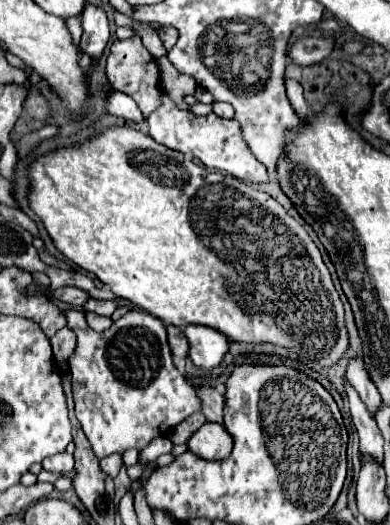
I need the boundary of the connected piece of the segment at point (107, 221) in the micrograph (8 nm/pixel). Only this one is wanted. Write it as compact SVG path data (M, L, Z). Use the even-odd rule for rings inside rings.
M129 127L107 129L99 137L93 137L77 147L59 149L55 153L41 157L39 161L31 163L29 179L31 179L29 205L45 223L45 229L49 231L55 247L61 253L65 253L65 257L69 257L73 263L77 263L81 269L101 279L113 291L113 295L117 295L119 299L127 299L135 307L159 317L165 325L175 325L179 329L185 329L187 325L205 325L223 333L229 341L253 343L253 345L271 343L291 351L305 349L309 351L309 359L313 359L313 363L317 363L319 367L333 367L345 355L349 347L349 335L343 319L343 303L339 301L339 293L333 287L329 269L321 259L321 251L317 249L309 233L299 225L299 221L295 221L271 195L253 189L251 185L227 173L209 171L203 165L197 165L195 161L185 157L183 153L175 153L173 149L167 149L157 141L153 141L149 135Z

